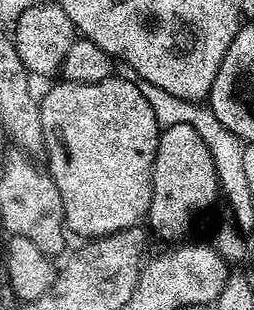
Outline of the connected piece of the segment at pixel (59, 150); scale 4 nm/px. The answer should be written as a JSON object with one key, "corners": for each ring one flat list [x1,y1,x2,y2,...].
{"corners":[[113,77,97,83,59,81,39,100,44,151,48,155,46,170,54,185,58,185,58,193,62,193,67,230,85,235,83,238,88,241,137,226,147,216,150,205,154,157,162,128,154,117,154,109,150,109,150,101,142,97,139,82,128,79]]}

